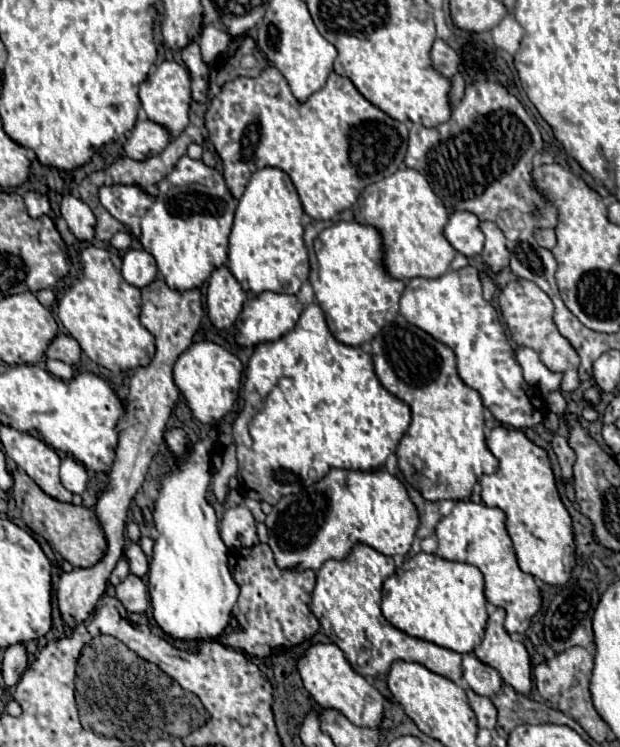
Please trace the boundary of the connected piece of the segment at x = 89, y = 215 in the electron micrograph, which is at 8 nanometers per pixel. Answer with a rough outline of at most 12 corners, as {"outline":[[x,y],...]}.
{"outline":[[65,192],[61,214],[77,240],[91,240],[95,216],[77,196]]}

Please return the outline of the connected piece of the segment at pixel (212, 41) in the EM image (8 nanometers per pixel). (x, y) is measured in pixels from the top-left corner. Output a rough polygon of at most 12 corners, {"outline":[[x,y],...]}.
{"outline":[[203,26],[199,36],[203,60],[213,60],[227,50],[229,32]]}

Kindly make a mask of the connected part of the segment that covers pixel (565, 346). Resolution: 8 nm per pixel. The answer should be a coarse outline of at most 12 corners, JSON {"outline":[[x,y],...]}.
{"outline":[[529,280],[497,298],[517,346],[579,386],[579,356],[553,322],[551,298]]}

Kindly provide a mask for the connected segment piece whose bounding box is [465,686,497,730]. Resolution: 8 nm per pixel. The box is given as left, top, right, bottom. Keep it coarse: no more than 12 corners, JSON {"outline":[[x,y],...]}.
{"outline":[[465,686],[479,728],[495,728],[497,710],[485,696]]}

